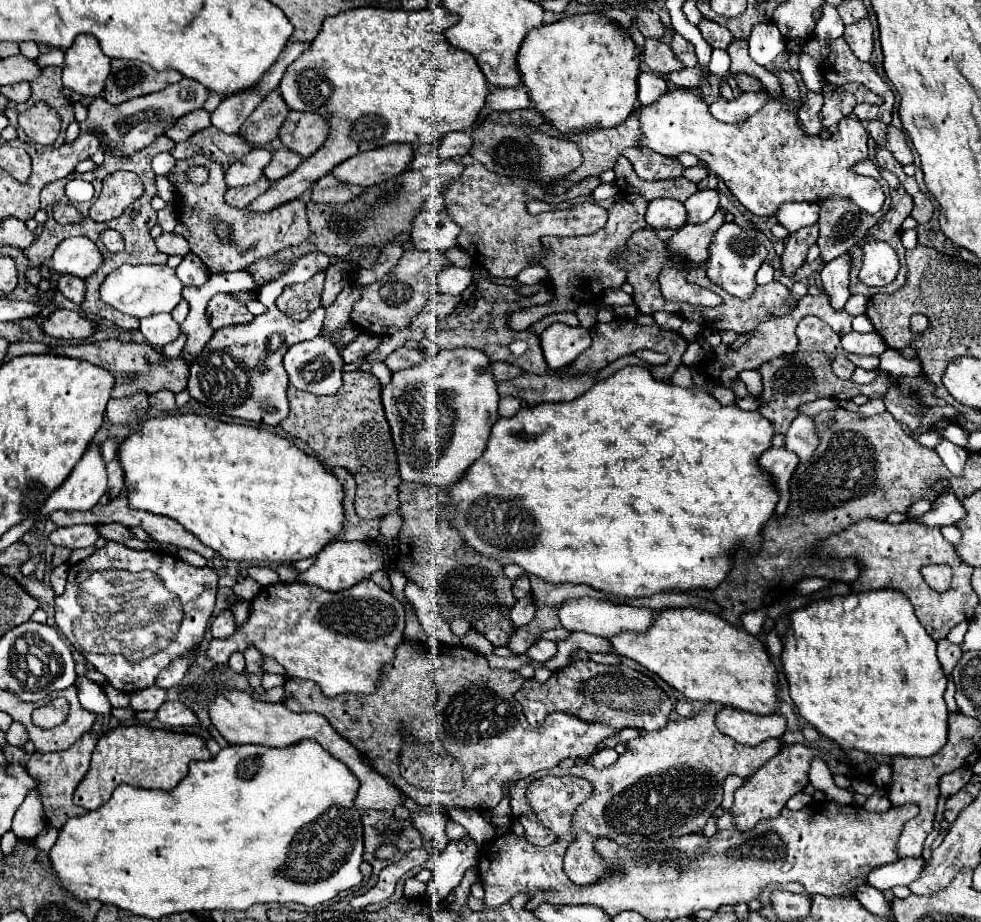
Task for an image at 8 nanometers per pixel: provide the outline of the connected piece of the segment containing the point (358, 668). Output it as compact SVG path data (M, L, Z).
M362 580L350 590L342 592L324 592L300 582L280 582L266 586L256 594L252 600L252 614L246 624L228 640L212 640L206 650L206 658L216 664L226 664L232 652L244 652L254 644L264 656L270 656L282 664L290 678L306 678L316 682L322 694L328 698L346 692L374 694L378 690L384 666L394 660L396 646L404 642L404 624L406 612L402 604L372 580Z

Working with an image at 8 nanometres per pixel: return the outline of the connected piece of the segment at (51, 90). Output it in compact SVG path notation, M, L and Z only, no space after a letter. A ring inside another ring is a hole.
M46 66L42 68L40 76L32 82L32 96L26 104L36 104L40 100L46 100L52 108L58 108L58 114L62 118L62 136L58 136L58 142L66 140L66 128L74 120L74 108L72 102L62 94L62 80L60 80L62 68L60 66Z

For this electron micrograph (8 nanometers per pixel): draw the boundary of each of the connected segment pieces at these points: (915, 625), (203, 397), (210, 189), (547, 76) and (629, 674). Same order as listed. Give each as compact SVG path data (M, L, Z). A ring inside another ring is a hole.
M870 590L870 592L860 592L860 594L852 592L848 596L826 596L820 600L812 600L808 606L794 610L788 616L788 628L786 632L780 636L782 640L782 666L784 666L784 676L790 684L790 698L794 700L798 714L812 724L818 732L822 732L824 736L828 736L830 740L838 742L844 750L856 748L862 752L870 752L870 754L884 754L884 756L932 756L936 754L944 744L946 744L946 736L948 736L948 710L944 704L944 690L946 690L946 676L942 672L942 666L936 658L936 642L926 634L924 626L918 622L910 600L906 600L906 596L898 590Z
M270 306L268 312L254 316L254 320L246 324L218 328L200 356L196 356L190 364L190 396L218 414L242 418L248 422L262 422L268 426L280 424L288 414L288 374L284 370L282 358L296 342L318 336L324 316L326 309L319 306L314 314L310 314L310 318L300 322L282 314L282 310L276 306Z
M196 154L192 158L186 160L178 160L176 166L170 172L170 180L176 186L178 192L178 200L176 200L176 216L178 216L178 224L176 224L176 234L184 236L190 244L190 250L204 262L204 265L211 273L234 272L246 268L248 264L266 258L266 256L274 256L276 252L284 250L286 246L298 246L302 242L306 242L310 238L310 224L308 224L308 216L306 216L306 204L296 198L290 200L274 210L262 212L262 214L254 214L250 210L238 210L226 204L224 194L228 190L228 186L222 180L222 166L214 160L210 160L206 154ZM188 166L206 166L210 170L210 178L206 184L202 186L194 186L186 180L184 170ZM210 218L218 218L224 220L232 226L234 230L234 238L230 242L222 242L218 240L218 236L214 234L212 226L210 226Z
M580 14L548 26L538 26L524 38L518 52L518 72L522 84L528 88L530 102L544 122L554 126L560 134L580 134L594 128L612 128L622 124L638 104L638 64L640 54L628 32L598 14Z
M582 660L556 670L544 684L538 684L536 680L526 680L516 698L522 704L530 726L540 726L544 722L544 716L552 712L566 712L584 722L608 724L616 730L660 730L668 724L668 716L672 712L670 698L650 676L626 664L604 666Z

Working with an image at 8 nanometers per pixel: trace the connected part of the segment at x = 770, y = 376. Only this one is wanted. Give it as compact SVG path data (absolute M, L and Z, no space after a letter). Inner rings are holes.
M806 316L798 324L796 334L800 338L798 354L772 358L762 368L758 368L758 372L762 374L762 382L764 382L764 392L758 396L758 398L764 400L764 404L760 406L760 412L762 412L764 418L768 418L772 422L776 432L784 434L788 430L790 422L796 418L796 408L800 404L804 404L804 402L812 402L812 400L818 400L818 398L850 400L850 398L854 398L858 394L866 394L868 398L880 398L888 390L888 374L886 372L880 372L880 376L874 382L870 382L870 384L856 384L852 380L836 378L836 374L830 368L830 358L824 356L822 342L820 342L820 346L816 344L818 326L814 326L814 344L810 346L810 316Z

